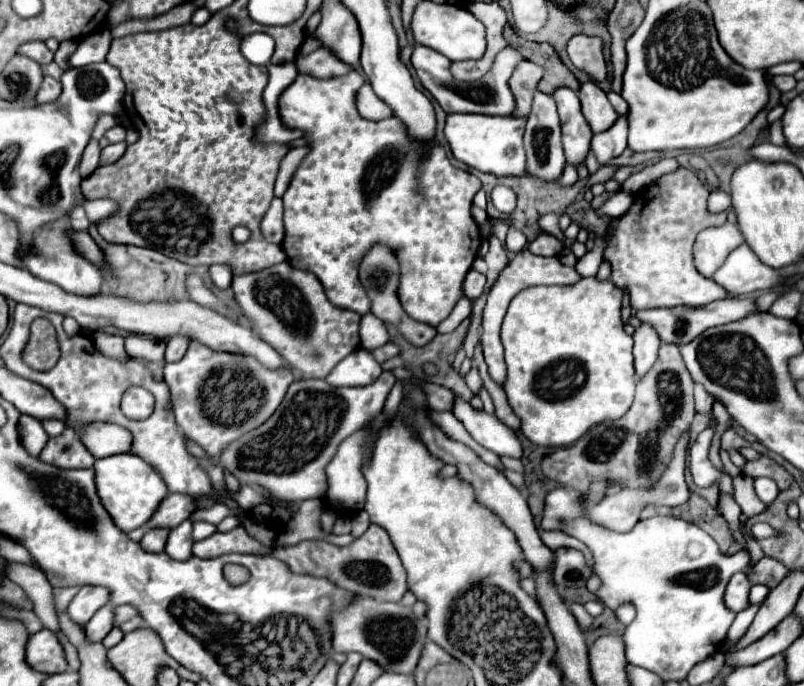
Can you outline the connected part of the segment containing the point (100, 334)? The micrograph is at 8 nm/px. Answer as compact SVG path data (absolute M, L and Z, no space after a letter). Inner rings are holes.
M96 330L92 334L94 344L98 346L98 350L102 350L106 356L112 358L124 358L126 350L124 350L124 338L120 334L108 334L104 330Z

